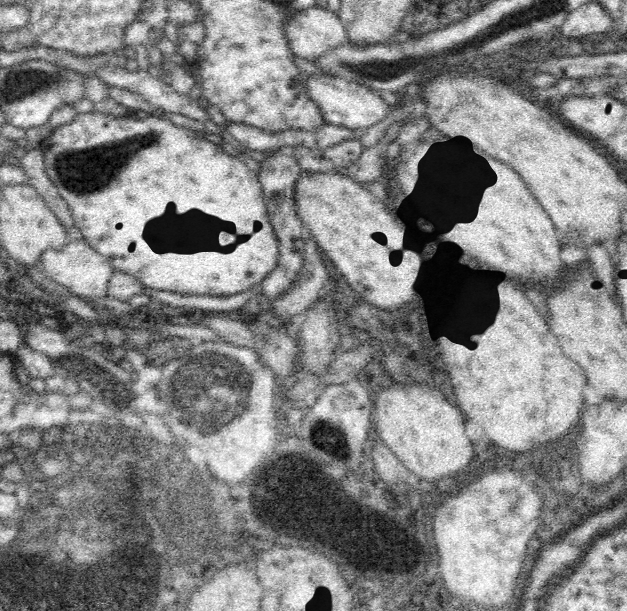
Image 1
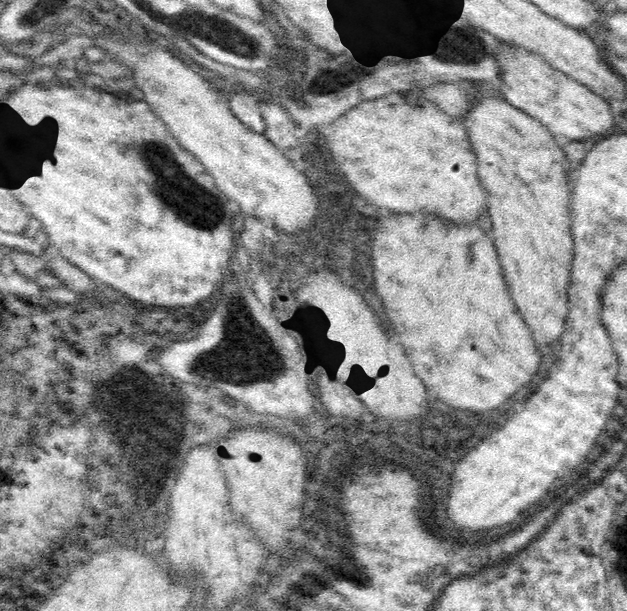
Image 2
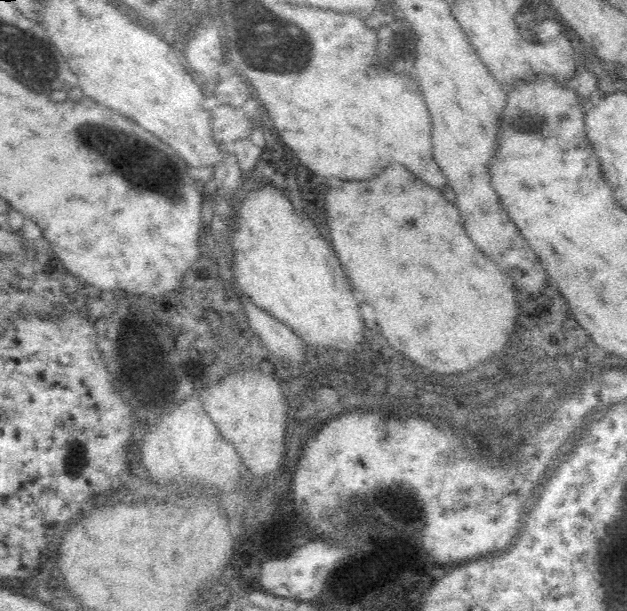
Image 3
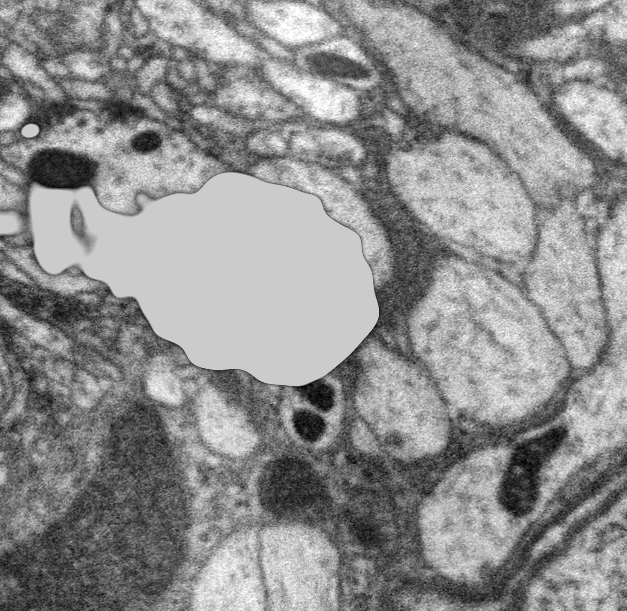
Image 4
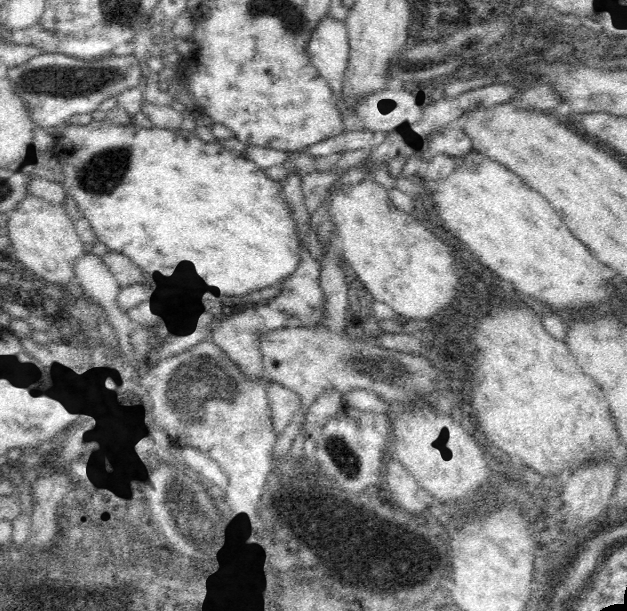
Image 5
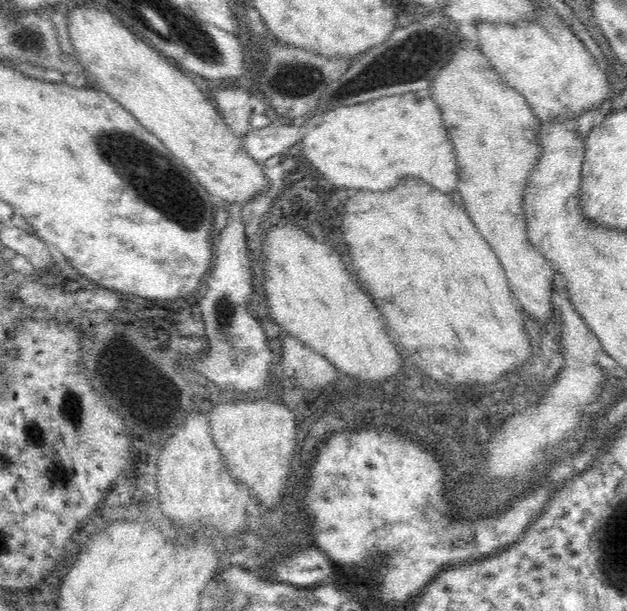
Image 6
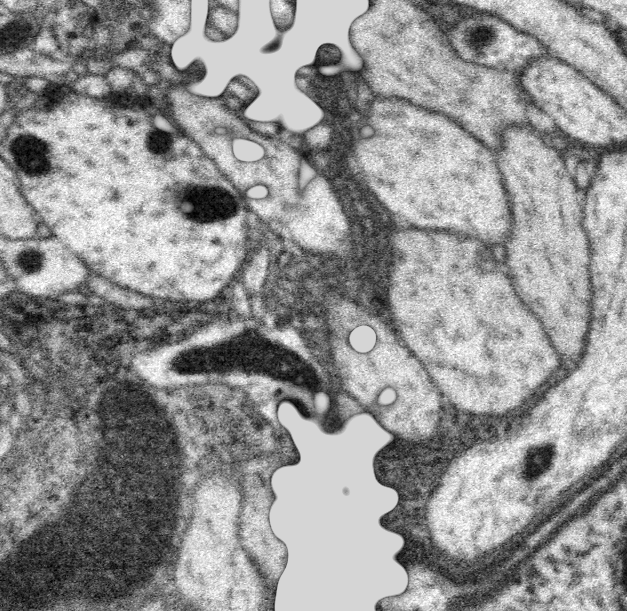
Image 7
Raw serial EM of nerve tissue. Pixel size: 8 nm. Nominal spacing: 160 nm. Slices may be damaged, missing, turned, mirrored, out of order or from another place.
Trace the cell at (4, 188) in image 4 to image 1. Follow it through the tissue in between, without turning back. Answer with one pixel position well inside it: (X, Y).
(27, 228)

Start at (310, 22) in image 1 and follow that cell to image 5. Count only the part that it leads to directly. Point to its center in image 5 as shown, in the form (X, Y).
(329, 49)

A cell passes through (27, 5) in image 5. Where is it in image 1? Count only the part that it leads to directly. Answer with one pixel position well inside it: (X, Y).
(7, 18)

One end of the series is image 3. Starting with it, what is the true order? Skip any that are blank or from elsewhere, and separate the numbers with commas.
3, 6, 2, 7, 4, 1, 5

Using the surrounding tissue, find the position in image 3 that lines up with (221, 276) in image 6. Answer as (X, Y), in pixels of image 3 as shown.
(222, 271)

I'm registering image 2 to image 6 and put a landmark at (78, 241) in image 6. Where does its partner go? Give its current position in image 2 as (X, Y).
(86, 246)

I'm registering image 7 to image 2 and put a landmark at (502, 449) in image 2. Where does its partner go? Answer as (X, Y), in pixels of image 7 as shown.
(502, 445)

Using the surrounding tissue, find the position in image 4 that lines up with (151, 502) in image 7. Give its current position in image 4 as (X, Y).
(159, 505)

